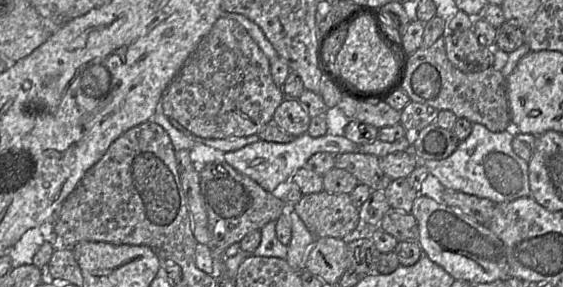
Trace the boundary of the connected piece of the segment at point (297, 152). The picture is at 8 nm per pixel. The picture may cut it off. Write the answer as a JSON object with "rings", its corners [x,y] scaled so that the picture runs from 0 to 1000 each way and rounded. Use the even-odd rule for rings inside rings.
{"rings":[[[540,463],[510,498],[460,488],[440,502],[423,523],[398,533],[400,561],[425,599],[442,613],[472,666],[483,669],[499,634],[517,624],[517,613],[531,585],[538,582],[545,557],[563,530],[584,530],[593,540],[607,533],[638,530],[638,505],[616,484],[611,470],[588,470],[554,477]]]}

